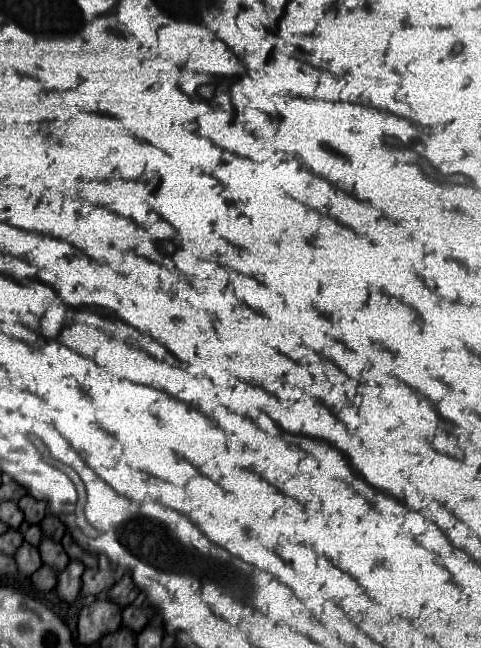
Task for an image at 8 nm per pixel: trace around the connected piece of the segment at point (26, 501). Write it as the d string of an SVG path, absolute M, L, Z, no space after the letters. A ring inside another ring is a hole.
M24 496L24 498L18 502L18 506L22 508L26 520L32 522L32 524L40 524L40 520L42 520L44 514L46 514L46 502L44 502L44 500L40 500L40 502L38 502L38 500L32 500L32 496Z

